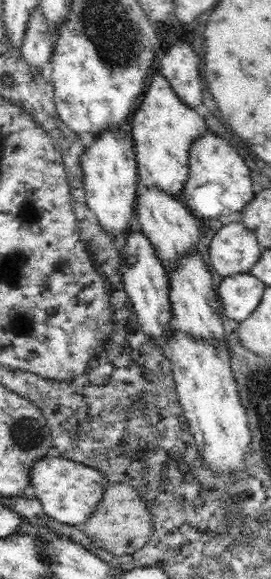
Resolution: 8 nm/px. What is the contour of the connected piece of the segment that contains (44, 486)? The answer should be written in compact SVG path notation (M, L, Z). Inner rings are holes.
M52 452L46 457L35 460L29 472L30 486L40 501L46 514L58 522L76 524L82 527L85 520L98 508L105 488L110 484L105 474L90 468L87 464L76 463Z

